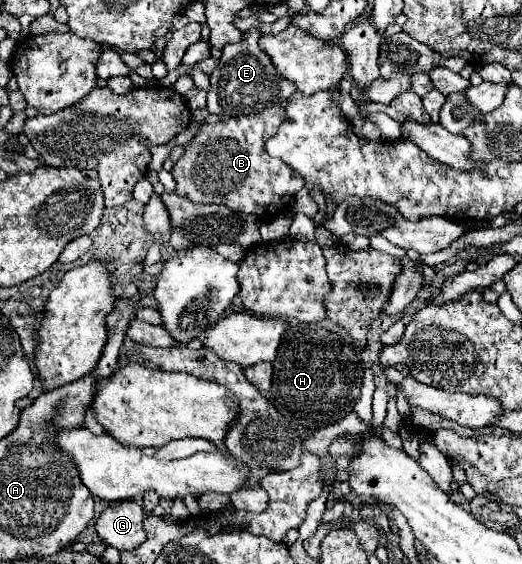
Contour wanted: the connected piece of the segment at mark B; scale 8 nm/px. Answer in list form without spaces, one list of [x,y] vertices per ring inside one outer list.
[[[271,105],[259,113],[231,117],[215,125],[201,125],[199,133],[185,145],[183,157],[171,169],[177,181],[175,193],[195,203],[227,205],[239,213],[259,215],[259,219],[281,213],[303,189],[303,179],[263,149],[267,137],[273,137],[283,119],[285,109]]]

